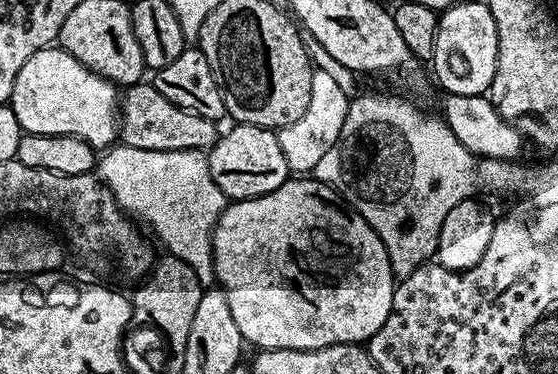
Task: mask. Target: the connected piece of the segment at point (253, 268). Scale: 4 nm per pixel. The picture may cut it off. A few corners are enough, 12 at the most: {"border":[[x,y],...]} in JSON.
{"border":[[315,177],[212,231],[245,344],[363,344],[386,245]]}

